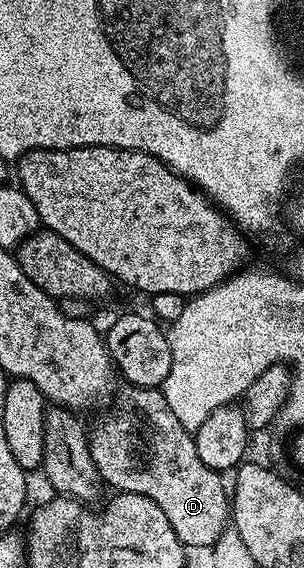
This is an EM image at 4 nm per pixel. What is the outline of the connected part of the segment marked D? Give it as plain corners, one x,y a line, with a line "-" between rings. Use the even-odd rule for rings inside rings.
130,386
118,398
118,410
110,410
106,414
106,418
102,418
95,424
94,430
89,431
90,451
92,452
92,462
96,464
96,470
99,478
107,487
111,486
111,491
121,492
123,494
135,494
136,496
148,496
148,500
153,500
156,504
160,504
160,512
164,512
164,516
168,516
168,524
172,524
172,528
176,532
176,536
182,541
183,546
193,548
193,546
203,546
209,548
216,540
220,539
221,534
228,528
228,523
232,518
232,498
228,493
228,488
222,484
223,475
217,470
208,468
208,464
204,464
204,460
200,460
200,452
196,452
196,444
194,443
194,435
191,431
184,428
184,424
180,424
180,420
176,420
172,408
168,408
168,400
164,400
161,389
151,388
148,386

